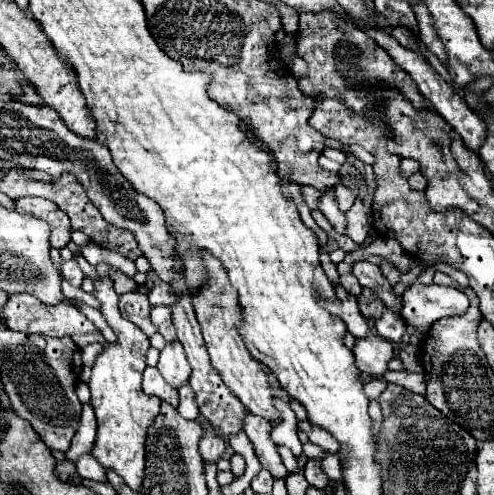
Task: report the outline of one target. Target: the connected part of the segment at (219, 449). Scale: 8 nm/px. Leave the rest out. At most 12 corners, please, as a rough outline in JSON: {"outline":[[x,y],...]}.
{"outline":[[206,424],[200,442],[202,458],[218,462],[226,442]]}

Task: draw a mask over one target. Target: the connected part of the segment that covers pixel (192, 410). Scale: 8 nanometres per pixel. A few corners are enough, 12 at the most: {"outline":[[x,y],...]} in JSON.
{"outline":[[188,384],[180,388],[180,412],[186,420],[200,414]]}

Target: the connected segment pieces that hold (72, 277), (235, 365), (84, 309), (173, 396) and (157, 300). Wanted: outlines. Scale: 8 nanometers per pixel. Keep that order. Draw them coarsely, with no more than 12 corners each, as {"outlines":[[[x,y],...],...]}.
{"outlines":[[[72,258],[62,262],[62,276],[80,288],[84,274]],[[204,254],[208,282],[192,298],[224,384],[268,418],[274,392],[236,334],[240,308],[226,270]],[[86,304],[80,312],[102,332],[108,344],[116,342],[116,334],[106,324],[100,310]],[[156,368],[144,370],[142,390],[174,408],[178,392]],[[169,283],[153,286],[151,305],[173,306],[176,298]]]}

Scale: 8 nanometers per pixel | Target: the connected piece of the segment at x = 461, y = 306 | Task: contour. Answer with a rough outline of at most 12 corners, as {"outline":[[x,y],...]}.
{"outline":[[412,286],[402,318],[418,332],[462,314],[468,298],[446,286]]}

